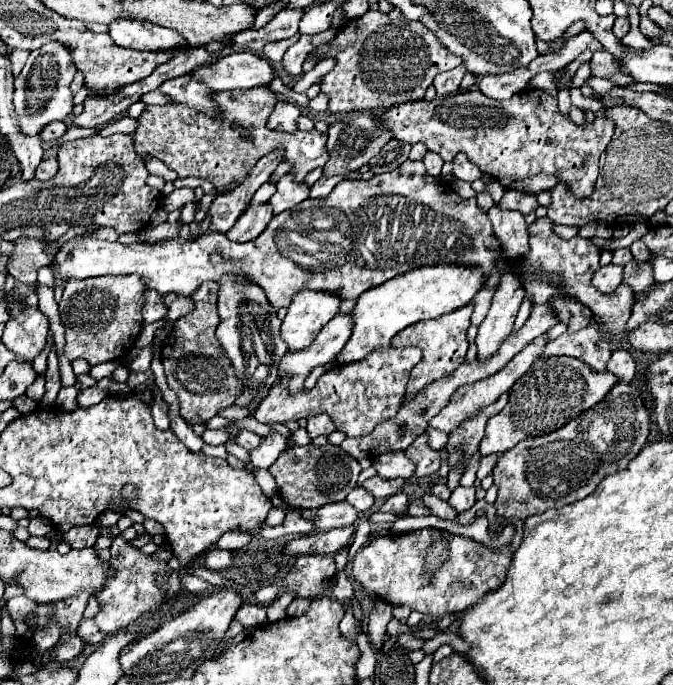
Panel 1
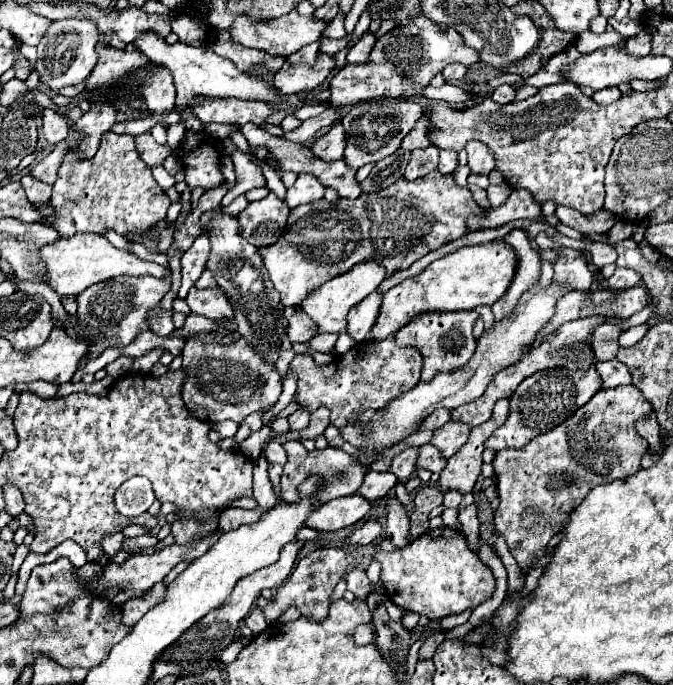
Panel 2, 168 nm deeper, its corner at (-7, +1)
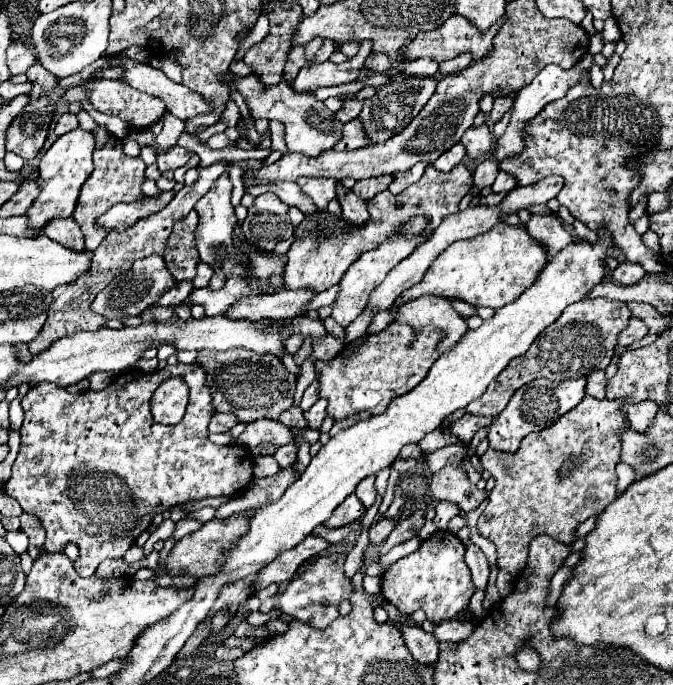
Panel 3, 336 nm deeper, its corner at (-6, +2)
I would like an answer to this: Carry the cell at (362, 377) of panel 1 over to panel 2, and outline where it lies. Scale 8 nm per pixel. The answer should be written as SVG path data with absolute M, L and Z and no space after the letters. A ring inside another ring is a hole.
M393 336L375 342L375 346L369 342L359 344L359 348L351 348L327 366L317 366L311 356L301 354L291 362L291 372L297 376L297 406L307 412L327 406L331 410L331 424L343 428L347 424L355 424L359 414L365 410L381 410L389 404L389 398L397 398L397 394L411 390L419 382L421 366L421 352L411 346L397 346Z

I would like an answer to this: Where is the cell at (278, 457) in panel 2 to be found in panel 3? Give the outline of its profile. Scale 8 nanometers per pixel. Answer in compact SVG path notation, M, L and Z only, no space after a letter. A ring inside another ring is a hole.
M292 441L292 443L288 443L288 445L278 447L274 459L276 459L278 465L284 469L284 467L290 467L292 463L296 463L296 453L298 453L298 443Z

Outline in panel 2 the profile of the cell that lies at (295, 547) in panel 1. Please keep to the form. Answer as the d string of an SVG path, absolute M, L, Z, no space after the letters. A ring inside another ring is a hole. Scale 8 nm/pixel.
M365 522L361 528L353 530L345 542L347 544L353 544L353 546L365 546L365 544L371 544L375 538L379 538L383 532L383 528L379 526L379 522Z

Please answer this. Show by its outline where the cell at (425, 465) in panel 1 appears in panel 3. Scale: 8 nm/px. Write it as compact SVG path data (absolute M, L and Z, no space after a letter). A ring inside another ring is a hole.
M466 413L462 419L458 419L456 423L452 423L452 425L450 425L450 431L452 431L454 435L458 435L458 437L462 439L462 443L464 443L464 445L470 445L472 437L476 435L476 431L478 431L478 429L482 429L482 427L488 427L492 421L494 421L492 417L484 417L484 415L470 415L470 413Z

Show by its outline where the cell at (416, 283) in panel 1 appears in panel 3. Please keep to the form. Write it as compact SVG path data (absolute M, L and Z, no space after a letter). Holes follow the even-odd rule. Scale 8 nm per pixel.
M494 225L488 233L478 235L476 239L456 241L448 245L448 249L432 263L426 277L420 285L404 291L400 295L400 305L412 301L420 295L440 295L440 297L456 297L470 305L500 309L508 305L514 297L520 297L532 281L540 275L540 269L548 263L546 249L528 235L524 225Z

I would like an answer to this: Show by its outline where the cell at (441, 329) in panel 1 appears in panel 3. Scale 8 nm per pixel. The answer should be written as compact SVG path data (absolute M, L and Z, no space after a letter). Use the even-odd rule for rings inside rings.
M424 295L404 303L396 315L396 321L412 325L412 327L426 327L434 325L444 331L444 337L438 345L440 353L452 349L460 337L468 331L466 321L452 309L450 301L436 295Z

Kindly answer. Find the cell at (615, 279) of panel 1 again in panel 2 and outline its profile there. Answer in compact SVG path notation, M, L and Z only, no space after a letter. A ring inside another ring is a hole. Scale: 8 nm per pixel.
M617 268L615 274L607 280L609 288L611 290L625 290L625 288L633 288L633 286L639 286L643 282L641 274L637 274L635 270L629 270L629 268Z

